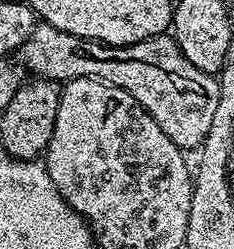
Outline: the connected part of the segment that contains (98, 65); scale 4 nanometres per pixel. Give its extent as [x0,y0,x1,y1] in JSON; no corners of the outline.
[16,22,218,150]

